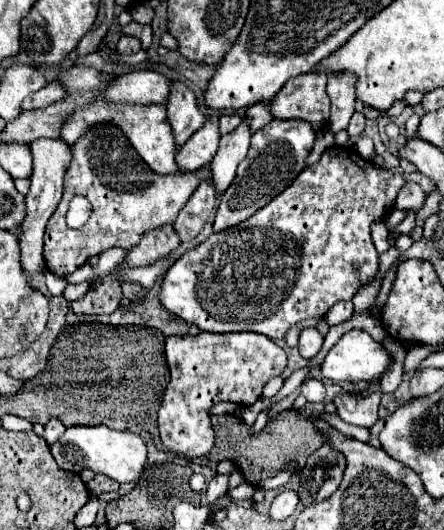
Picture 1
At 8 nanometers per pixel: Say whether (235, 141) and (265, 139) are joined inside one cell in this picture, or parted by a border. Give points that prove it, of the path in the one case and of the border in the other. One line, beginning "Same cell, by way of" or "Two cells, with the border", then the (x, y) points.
Two cells, with the border (218, 198), (224, 194), (228, 186), (234, 181), (238, 166), (244, 160), (248, 153), (248, 148), (250, 148), (252, 134)

